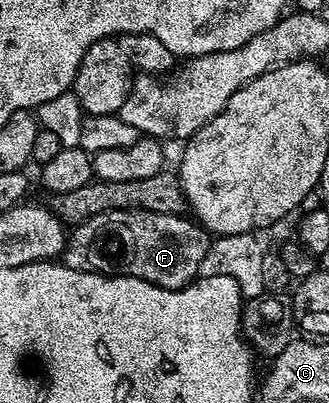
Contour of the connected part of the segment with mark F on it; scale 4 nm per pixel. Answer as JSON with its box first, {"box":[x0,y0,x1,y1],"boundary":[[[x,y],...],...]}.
{"box":[62,209,210,289],"boundary":[[[141,209],[106,211],[79,222],[67,234],[62,254],[62,264],[83,273],[103,273],[106,277],[133,277],[154,283],[163,289],[183,289],[200,277],[202,259],[210,244],[207,232],[195,220],[178,213],[155,213]]]}

